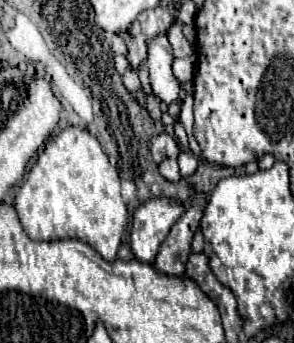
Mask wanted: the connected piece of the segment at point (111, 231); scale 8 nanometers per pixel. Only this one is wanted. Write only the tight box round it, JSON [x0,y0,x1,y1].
[16,126,128,262]

